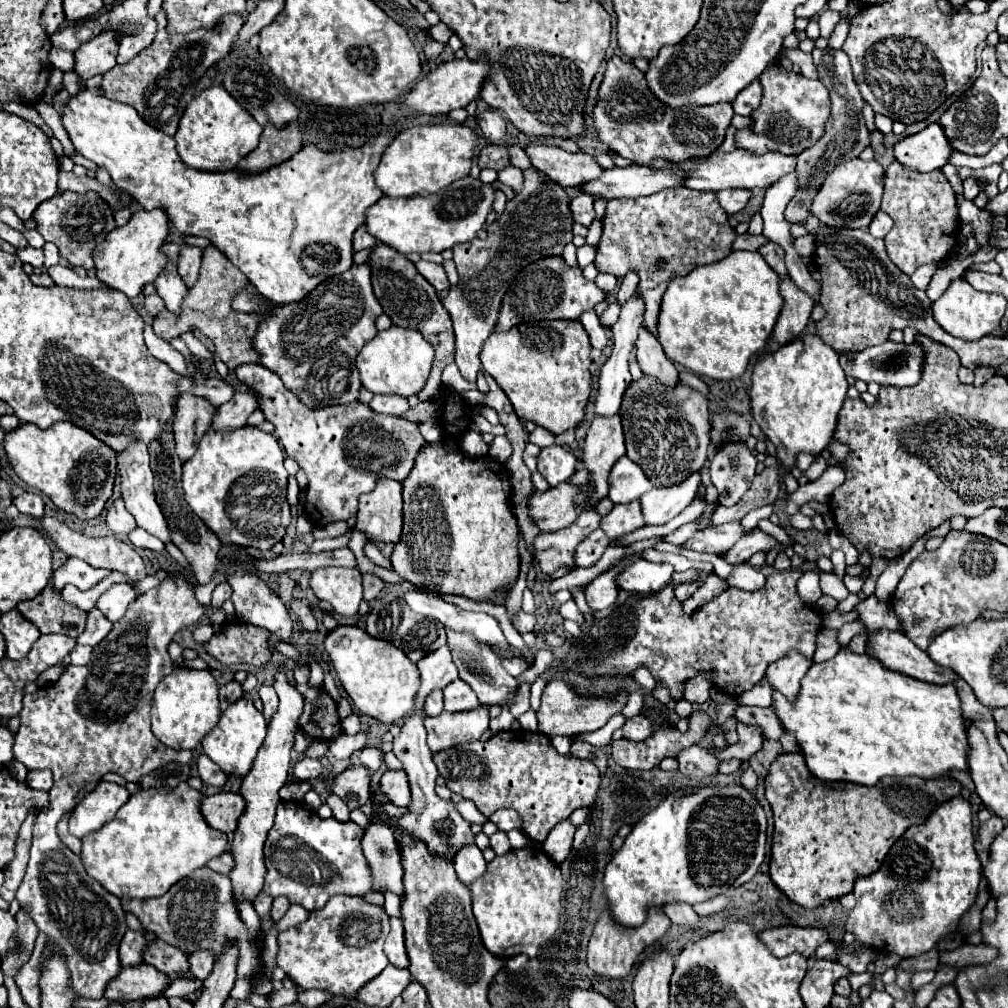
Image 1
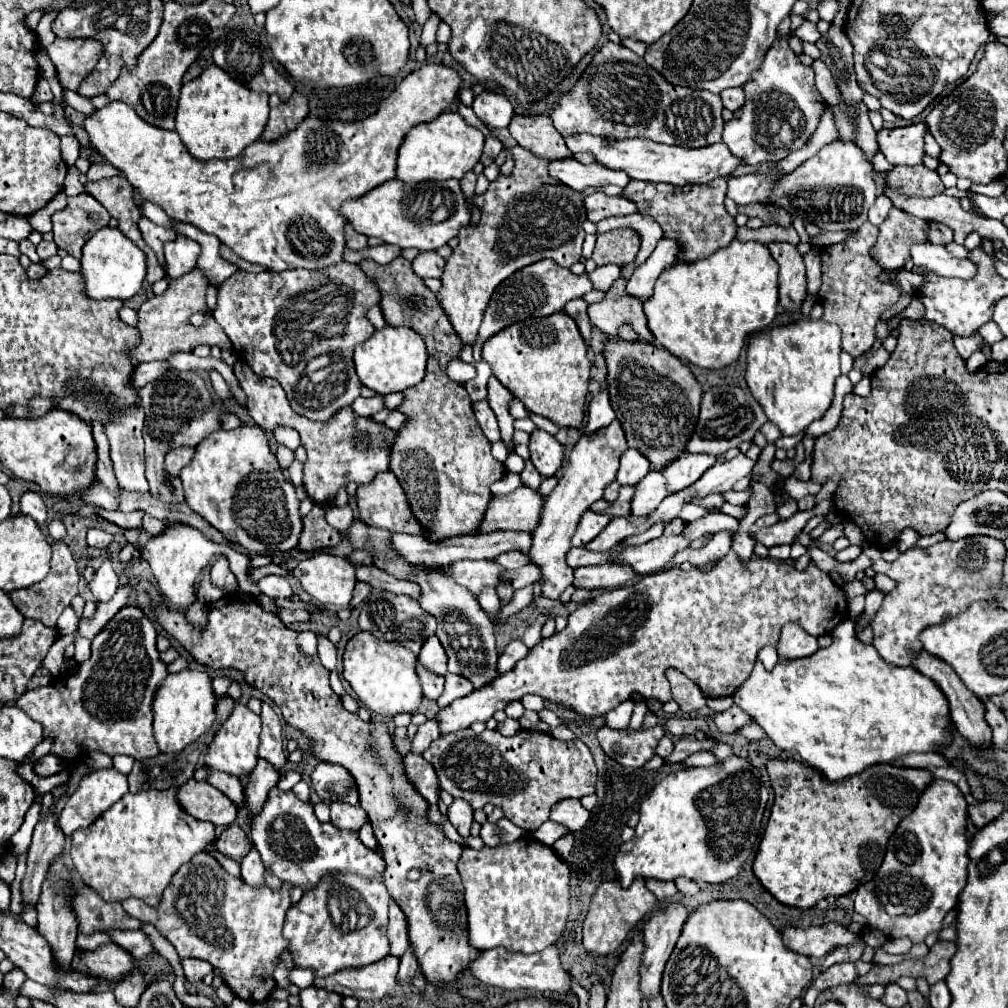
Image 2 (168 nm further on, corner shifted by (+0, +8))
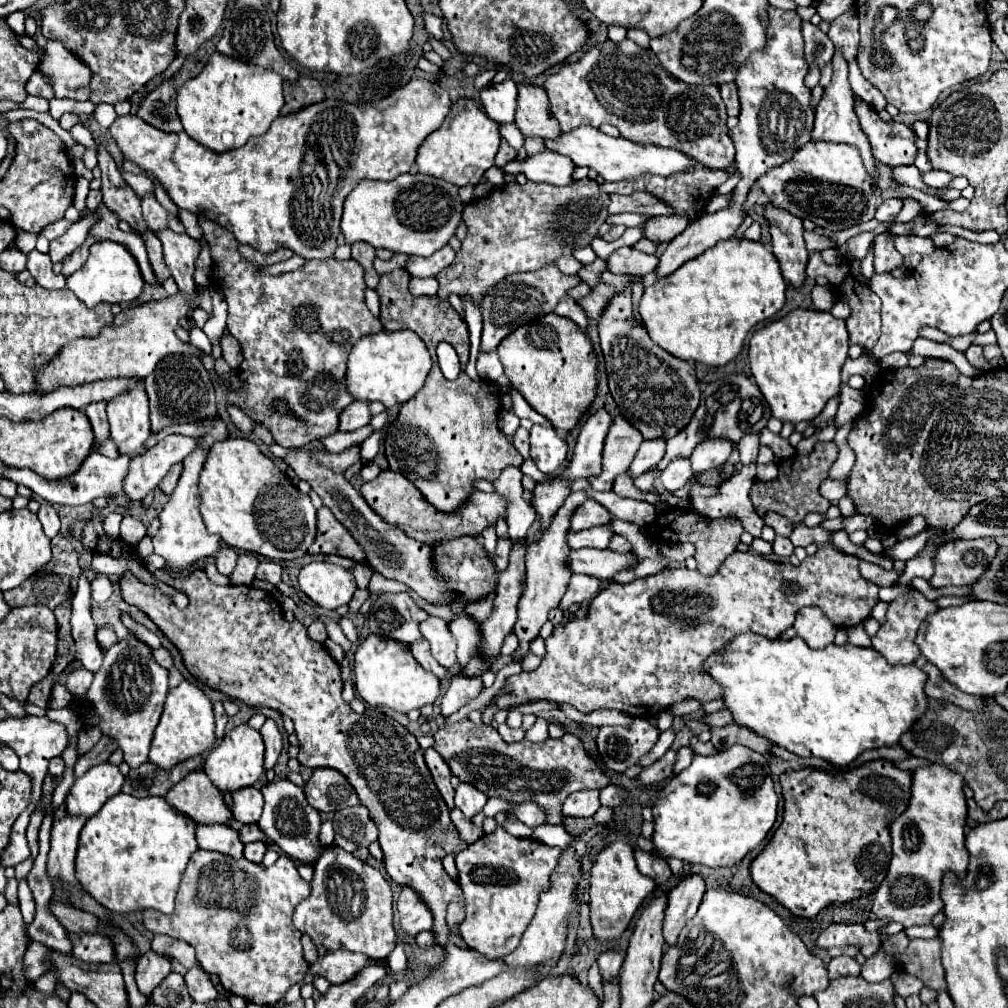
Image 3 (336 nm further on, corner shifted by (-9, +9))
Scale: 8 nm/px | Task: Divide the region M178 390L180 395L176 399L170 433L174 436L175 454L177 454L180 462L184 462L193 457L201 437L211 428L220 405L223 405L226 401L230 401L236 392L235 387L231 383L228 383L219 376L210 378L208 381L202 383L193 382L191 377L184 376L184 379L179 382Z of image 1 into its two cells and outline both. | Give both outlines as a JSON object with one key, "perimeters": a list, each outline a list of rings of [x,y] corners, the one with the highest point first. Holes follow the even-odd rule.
{"perimeters":[[[[184,376],[179,382],[178,390],[180,393],[193,393],[195,396],[205,397],[212,405],[220,407],[226,401],[230,401],[235,395],[235,387],[221,377],[210,378],[202,383],[193,382],[191,377]]],[[[187,392],[178,395],[170,433],[174,436],[174,450],[180,462],[193,457],[201,437],[211,428],[217,412],[217,406],[205,397]]]]}

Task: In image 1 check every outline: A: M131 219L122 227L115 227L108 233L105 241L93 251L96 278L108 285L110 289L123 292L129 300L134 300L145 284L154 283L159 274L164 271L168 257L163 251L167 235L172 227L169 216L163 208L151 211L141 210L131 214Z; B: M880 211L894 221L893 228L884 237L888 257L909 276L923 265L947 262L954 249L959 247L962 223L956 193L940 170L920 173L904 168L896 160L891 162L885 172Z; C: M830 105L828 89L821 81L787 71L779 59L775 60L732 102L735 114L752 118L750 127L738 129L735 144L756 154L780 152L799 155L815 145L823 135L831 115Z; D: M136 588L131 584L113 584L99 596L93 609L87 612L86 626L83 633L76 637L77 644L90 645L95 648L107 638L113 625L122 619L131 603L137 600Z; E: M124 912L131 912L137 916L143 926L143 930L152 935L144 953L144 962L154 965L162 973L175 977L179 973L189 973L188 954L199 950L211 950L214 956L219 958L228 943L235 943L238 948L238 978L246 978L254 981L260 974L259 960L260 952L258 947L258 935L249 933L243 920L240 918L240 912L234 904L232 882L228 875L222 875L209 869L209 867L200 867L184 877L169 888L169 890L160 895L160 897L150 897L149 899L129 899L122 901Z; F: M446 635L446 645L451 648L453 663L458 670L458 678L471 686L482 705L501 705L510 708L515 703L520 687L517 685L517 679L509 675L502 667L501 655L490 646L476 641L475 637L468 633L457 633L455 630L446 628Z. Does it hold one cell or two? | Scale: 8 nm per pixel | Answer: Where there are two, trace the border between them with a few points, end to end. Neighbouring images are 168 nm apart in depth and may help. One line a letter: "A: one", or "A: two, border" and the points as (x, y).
A: one
B: one
C: two, border (759, 78), (758, 80), (762, 87), (761, 98), (751, 116)
D: two, border (96, 605), (100, 612), (109, 621), (114, 623)
E: two, border (153, 937), (161, 938), (187, 954)
F: one

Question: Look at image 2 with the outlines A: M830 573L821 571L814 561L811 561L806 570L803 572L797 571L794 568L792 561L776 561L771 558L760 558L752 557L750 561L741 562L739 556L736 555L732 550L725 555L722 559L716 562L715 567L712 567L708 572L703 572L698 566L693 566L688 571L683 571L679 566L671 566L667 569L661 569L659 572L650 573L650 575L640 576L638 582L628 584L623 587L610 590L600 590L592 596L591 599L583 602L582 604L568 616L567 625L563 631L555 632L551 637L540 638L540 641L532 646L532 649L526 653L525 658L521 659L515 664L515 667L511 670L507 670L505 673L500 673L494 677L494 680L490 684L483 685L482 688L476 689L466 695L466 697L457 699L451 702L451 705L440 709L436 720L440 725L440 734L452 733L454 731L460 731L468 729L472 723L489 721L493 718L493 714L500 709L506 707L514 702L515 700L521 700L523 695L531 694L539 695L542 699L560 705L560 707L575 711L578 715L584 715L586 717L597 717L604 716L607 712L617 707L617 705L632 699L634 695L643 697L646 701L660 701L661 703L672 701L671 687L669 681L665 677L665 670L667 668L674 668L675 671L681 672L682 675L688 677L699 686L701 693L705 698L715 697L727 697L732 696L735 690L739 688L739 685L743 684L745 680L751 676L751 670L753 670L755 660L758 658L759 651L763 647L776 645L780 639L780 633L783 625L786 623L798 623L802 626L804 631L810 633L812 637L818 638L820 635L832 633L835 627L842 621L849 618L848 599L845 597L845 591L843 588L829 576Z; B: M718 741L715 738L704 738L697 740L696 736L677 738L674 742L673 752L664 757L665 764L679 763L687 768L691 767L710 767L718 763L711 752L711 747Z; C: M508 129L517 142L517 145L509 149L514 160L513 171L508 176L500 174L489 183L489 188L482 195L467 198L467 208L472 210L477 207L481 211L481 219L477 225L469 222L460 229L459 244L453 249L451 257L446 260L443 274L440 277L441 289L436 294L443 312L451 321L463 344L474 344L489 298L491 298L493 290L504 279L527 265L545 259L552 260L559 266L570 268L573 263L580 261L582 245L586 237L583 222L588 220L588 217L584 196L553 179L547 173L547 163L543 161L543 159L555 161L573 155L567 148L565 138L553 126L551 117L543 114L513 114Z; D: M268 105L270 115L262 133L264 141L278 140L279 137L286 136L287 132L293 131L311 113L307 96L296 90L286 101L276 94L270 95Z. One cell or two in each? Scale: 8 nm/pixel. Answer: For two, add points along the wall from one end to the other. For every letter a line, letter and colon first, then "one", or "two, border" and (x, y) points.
A: one
B: two, border (709, 751), (702, 749), (693, 752), (682, 762)
C: two, border (517, 144), (530, 150), (542, 159)
D: one

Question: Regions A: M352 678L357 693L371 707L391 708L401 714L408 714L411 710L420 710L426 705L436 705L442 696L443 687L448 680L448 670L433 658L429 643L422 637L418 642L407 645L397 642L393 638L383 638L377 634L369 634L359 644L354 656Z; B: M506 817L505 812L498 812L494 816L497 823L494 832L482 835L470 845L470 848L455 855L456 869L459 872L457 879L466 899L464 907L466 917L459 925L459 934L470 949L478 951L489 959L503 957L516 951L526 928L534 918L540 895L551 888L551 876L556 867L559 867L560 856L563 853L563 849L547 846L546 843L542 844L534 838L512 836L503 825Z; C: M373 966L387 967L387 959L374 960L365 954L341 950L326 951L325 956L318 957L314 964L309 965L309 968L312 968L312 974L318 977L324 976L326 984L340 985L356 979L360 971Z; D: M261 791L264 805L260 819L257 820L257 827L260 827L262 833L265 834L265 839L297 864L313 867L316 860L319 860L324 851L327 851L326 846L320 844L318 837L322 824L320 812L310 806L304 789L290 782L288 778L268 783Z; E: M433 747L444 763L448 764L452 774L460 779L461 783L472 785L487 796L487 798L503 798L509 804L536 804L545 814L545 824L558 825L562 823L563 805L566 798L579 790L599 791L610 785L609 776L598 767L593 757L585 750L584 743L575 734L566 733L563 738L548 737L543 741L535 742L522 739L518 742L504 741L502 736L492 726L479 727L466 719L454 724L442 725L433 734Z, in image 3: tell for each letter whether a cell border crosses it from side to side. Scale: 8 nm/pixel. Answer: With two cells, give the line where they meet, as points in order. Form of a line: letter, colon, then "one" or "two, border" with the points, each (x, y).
A: two, border (409, 645), (409, 652), (415, 660), (425, 671), (429, 671), (442, 687)
B: one
C: one
D: one
E: one

